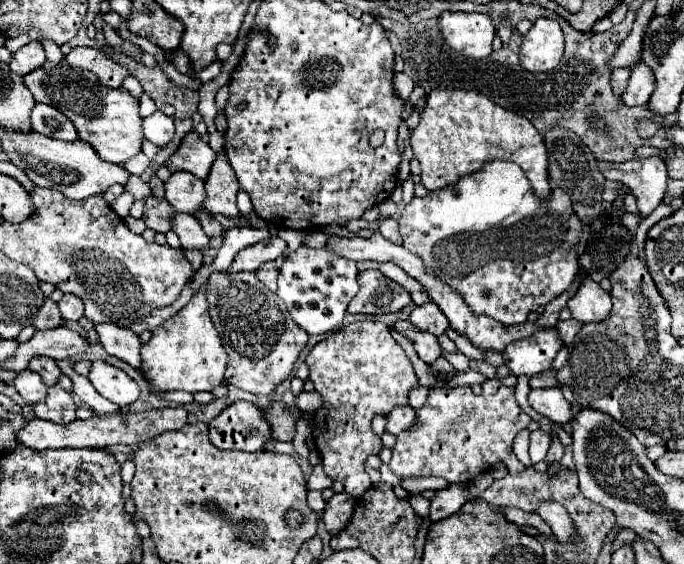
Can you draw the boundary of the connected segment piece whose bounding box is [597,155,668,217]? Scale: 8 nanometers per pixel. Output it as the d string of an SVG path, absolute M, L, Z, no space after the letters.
M660 155L648 159L632 159L624 163L597 161L599 170L606 179L616 179L624 183L636 197L642 217L650 215L666 195L666 163Z

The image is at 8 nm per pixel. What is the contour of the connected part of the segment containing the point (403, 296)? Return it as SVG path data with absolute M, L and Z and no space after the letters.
M362 271L358 283L360 291L348 305L350 313L382 315L400 311L410 303L408 291L380 271Z

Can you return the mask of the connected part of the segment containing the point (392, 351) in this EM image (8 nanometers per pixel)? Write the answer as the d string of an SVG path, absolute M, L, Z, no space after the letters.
M354 321L340 331L316 343L306 357L310 381L322 399L322 407L314 413L312 439L322 457L324 473L332 481L344 485L344 493L360 499L372 485L364 471L370 455L378 455L382 445L374 445L370 427L376 415L388 415L396 405L406 405L412 389L420 387L414 367L402 347L394 341L388 325L380 321Z

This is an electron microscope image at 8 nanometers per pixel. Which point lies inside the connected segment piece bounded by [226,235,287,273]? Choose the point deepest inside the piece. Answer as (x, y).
(250, 258)

